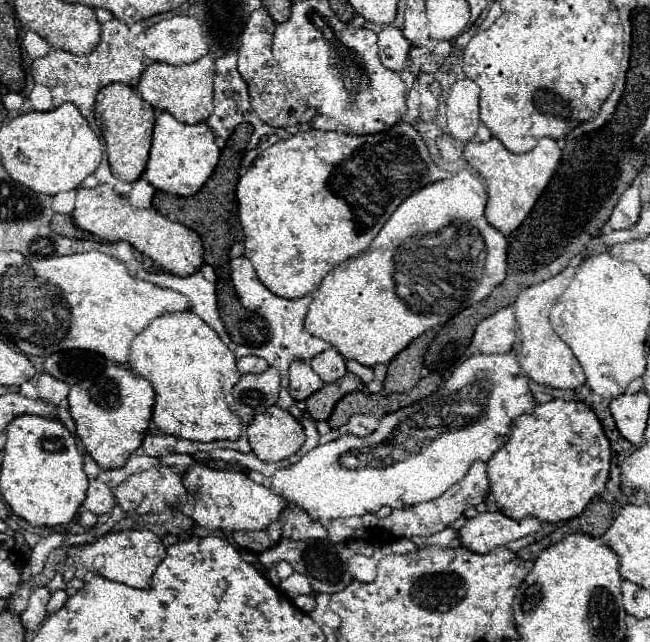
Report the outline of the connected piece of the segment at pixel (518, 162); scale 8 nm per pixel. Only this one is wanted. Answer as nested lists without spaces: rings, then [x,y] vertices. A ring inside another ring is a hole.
[[[492,137],[486,143],[468,141],[464,145],[464,159],[486,181],[486,189],[488,189],[486,221],[490,225],[494,225],[496,229],[500,229],[504,235],[510,235],[512,231],[516,231],[522,225],[522,221],[530,213],[538,193],[546,187],[546,183],[556,171],[556,165],[560,159],[560,149],[556,145],[556,139],[544,137],[538,141],[538,145],[532,151],[514,155],[514,153],[506,151],[498,139]]]

